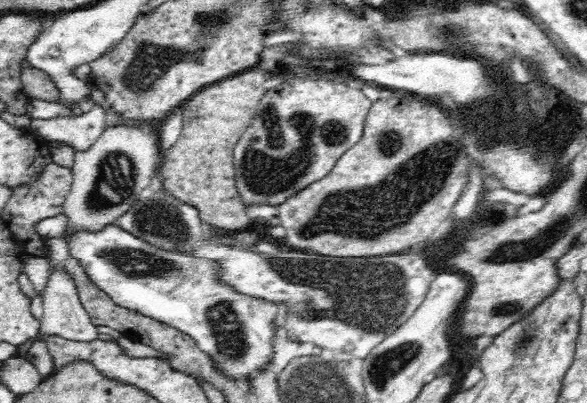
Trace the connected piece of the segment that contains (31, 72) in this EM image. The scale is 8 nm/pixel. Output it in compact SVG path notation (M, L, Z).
M27 57L21 59L21 81L23 81L23 87L25 91L31 95L31 99L41 99L41 101L61 101L61 89L55 85L55 81L43 73L41 69L37 67L31 67Z

